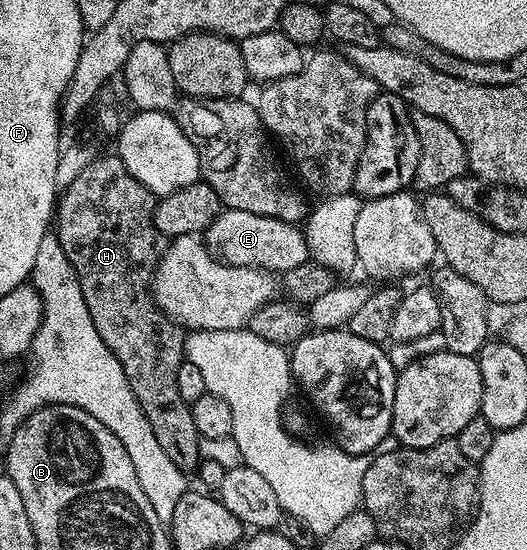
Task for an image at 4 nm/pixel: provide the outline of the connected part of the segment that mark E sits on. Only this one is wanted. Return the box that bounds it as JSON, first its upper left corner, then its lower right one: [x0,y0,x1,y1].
[202,210,310,273]

